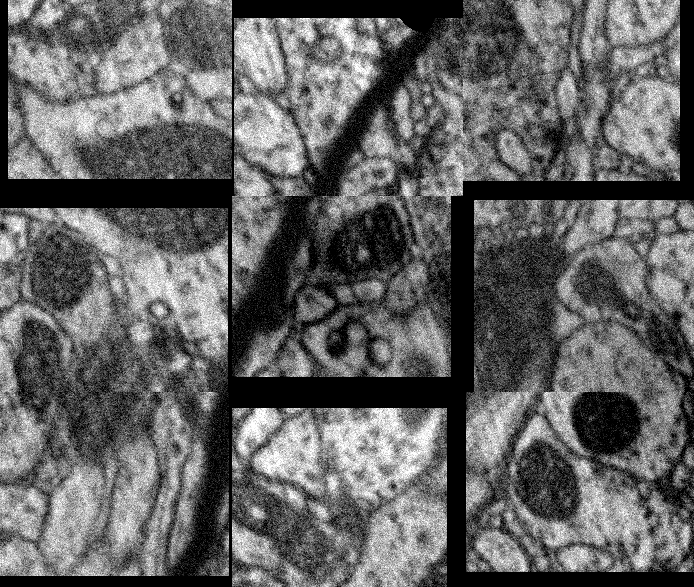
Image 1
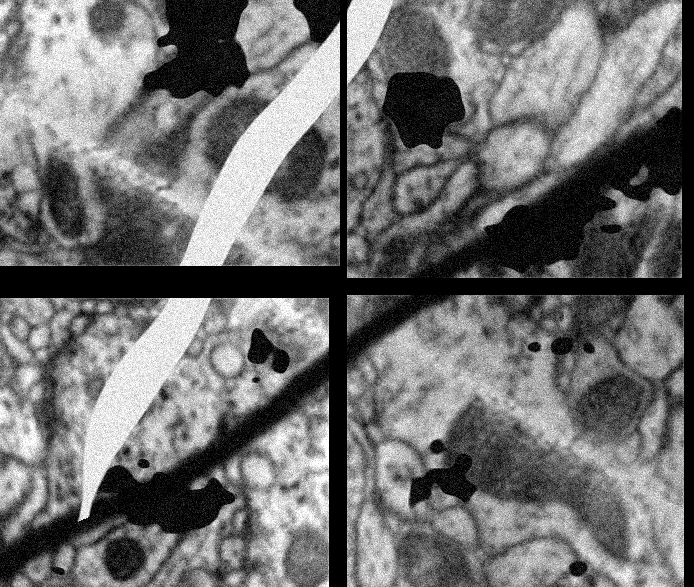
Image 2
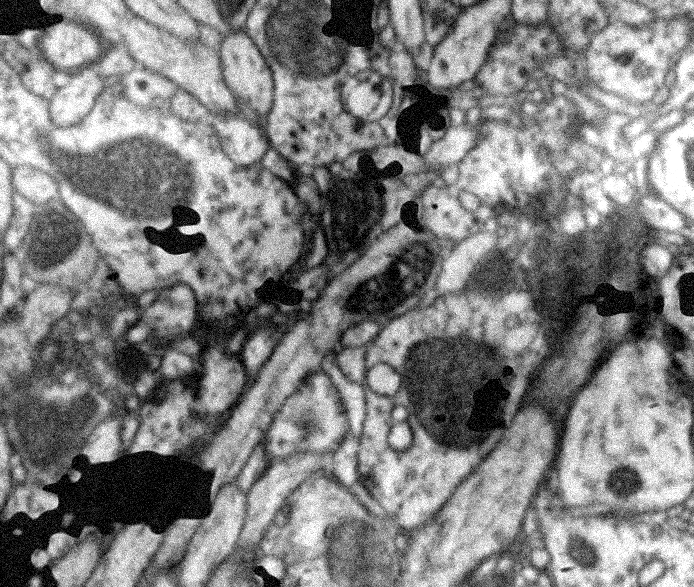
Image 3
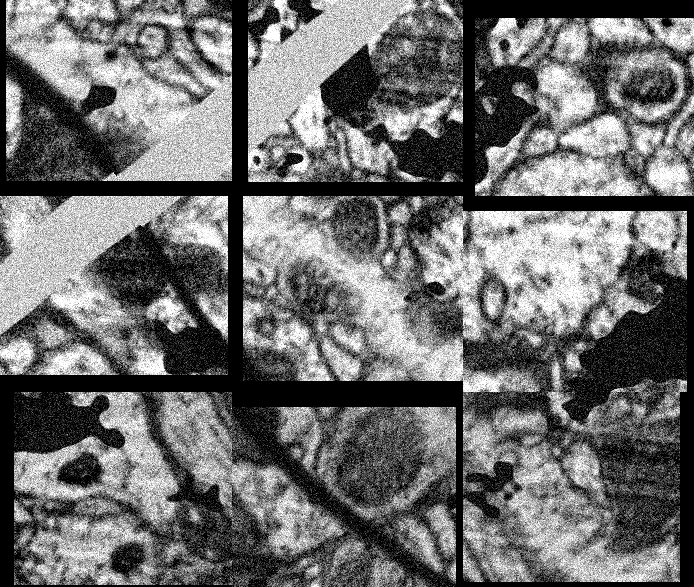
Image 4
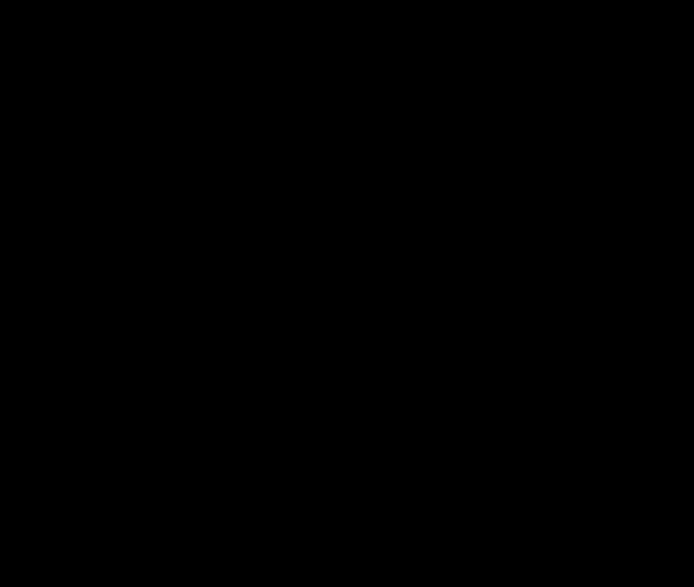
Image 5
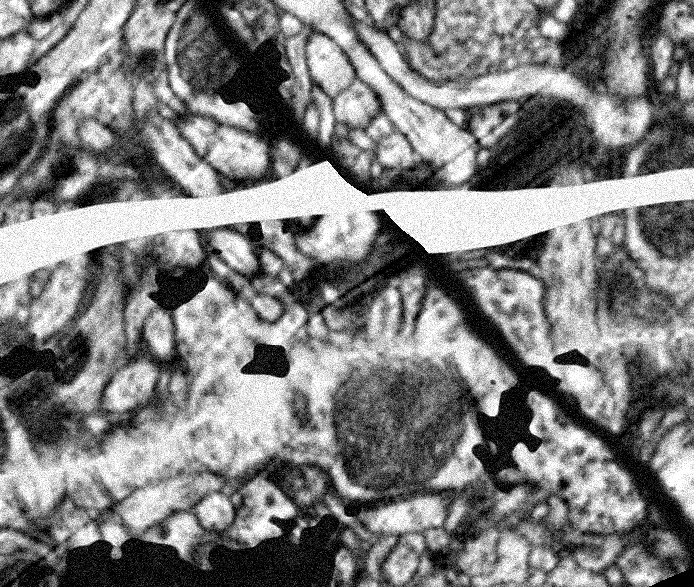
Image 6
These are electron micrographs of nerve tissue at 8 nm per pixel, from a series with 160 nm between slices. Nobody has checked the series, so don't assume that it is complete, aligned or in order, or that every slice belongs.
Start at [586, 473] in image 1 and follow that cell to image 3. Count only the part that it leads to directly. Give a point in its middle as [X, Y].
[595, 560]

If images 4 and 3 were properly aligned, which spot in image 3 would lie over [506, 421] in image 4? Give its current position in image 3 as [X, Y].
[188, 388]

